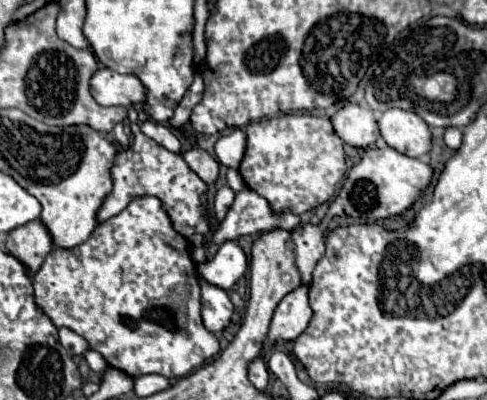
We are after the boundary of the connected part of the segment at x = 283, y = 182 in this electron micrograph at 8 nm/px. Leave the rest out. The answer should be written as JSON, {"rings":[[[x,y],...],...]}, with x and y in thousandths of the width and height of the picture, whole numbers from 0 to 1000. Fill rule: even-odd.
{"rings":[[[583,285],[563,290],[554,300],[517,305],[505,315],[505,385],[489,420],[497,435],[505,465],[513,475],[526,475],[534,490],[542,490],[554,510],[554,525],[567,535],[587,530],[628,530],[674,495],[686,490],[698,450],[710,435],[710,385],[706,385],[706,355],[690,340],[682,310],[674,295],[649,295],[632,285]]]}

